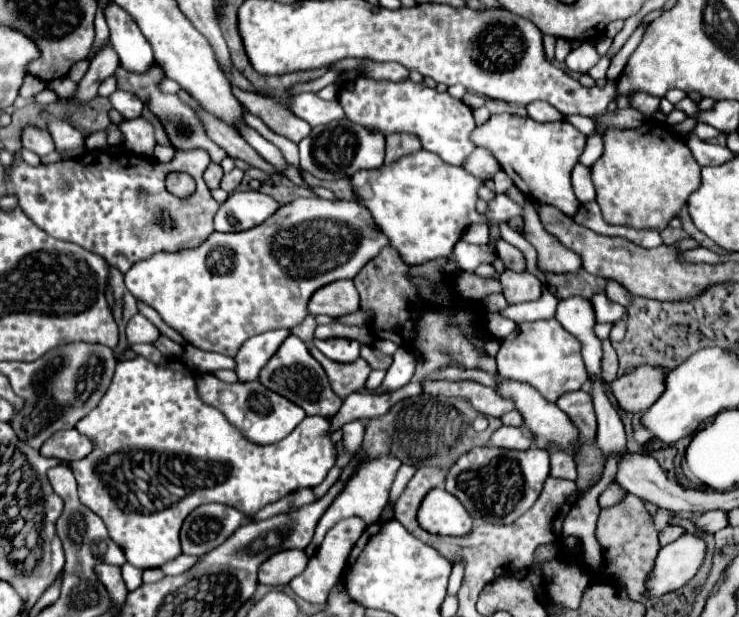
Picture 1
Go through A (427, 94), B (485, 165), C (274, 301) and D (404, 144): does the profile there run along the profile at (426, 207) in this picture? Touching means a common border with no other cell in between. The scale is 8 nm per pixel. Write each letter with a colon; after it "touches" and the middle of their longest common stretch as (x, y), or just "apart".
A: touches (440, 157)
B: touches (471, 173)
C: touches (373, 220)
D: touches (402, 157)

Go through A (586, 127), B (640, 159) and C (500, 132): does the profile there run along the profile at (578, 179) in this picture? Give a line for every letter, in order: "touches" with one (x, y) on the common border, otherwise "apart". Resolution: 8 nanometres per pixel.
A: apart
B: touches (593, 183)
C: touches (572, 185)

